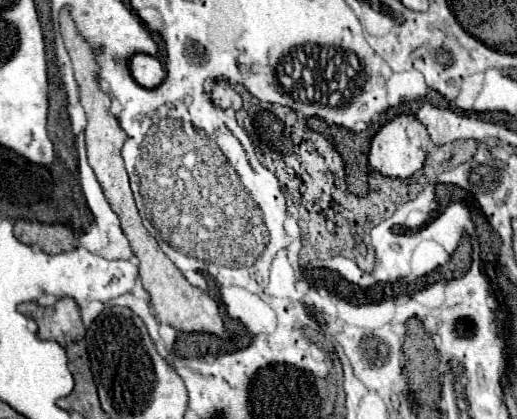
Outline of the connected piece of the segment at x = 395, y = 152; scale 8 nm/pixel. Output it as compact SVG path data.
M399 115L393 121L389 121L385 127L381 127L373 137L369 149L369 165L383 177L407 179L423 167L429 143L431 141L427 129L413 115Z

